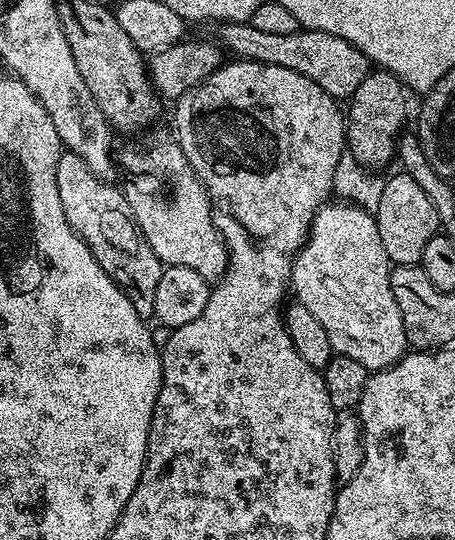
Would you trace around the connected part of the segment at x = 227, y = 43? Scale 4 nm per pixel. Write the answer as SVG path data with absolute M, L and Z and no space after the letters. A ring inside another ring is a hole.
M225 21L219 29L219 44L227 52L229 49L237 58L246 61L261 61L274 67L286 67L286 71L298 71L298 75L306 75L306 79L318 83L322 91L326 91L337 99L351 98L358 83L362 83L362 79L370 72L368 57L362 55L358 47L326 31L300 27L290 35L269 35L266 32L257 31L246 21Z

